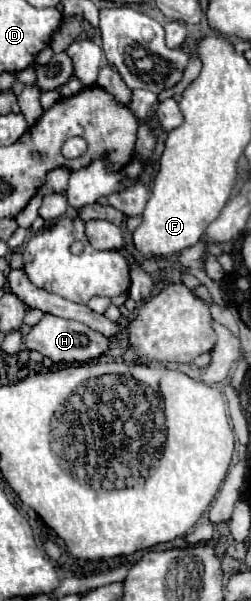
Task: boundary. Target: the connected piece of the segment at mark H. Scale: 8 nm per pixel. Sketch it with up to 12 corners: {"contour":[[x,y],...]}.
{"contour":[[45,314],[25,336],[53,362],[89,362],[109,340],[77,320]]}

